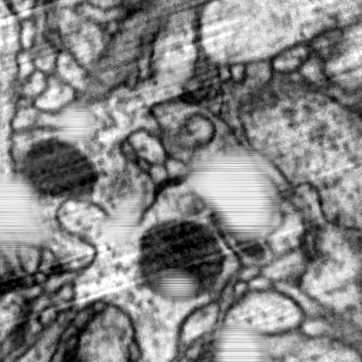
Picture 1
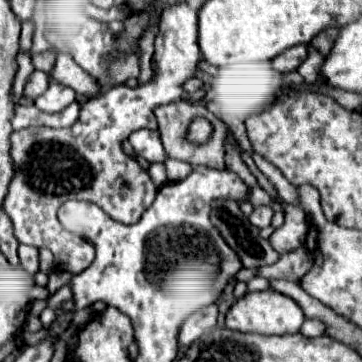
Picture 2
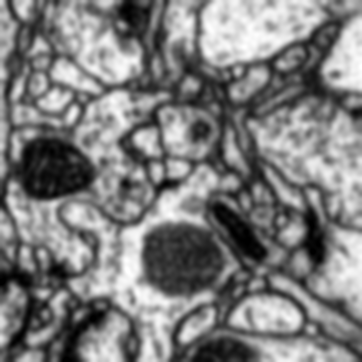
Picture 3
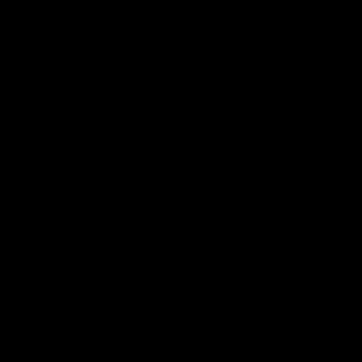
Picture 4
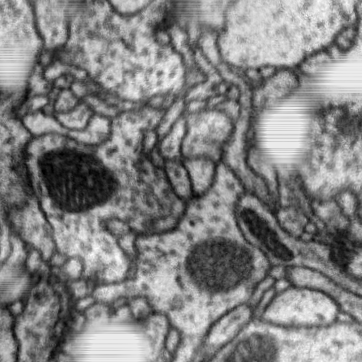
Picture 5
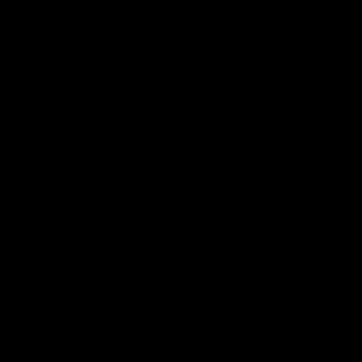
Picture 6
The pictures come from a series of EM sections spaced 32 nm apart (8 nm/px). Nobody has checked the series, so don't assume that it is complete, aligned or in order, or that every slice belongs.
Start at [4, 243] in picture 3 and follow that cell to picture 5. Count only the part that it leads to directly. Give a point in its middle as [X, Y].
[30, 222]

